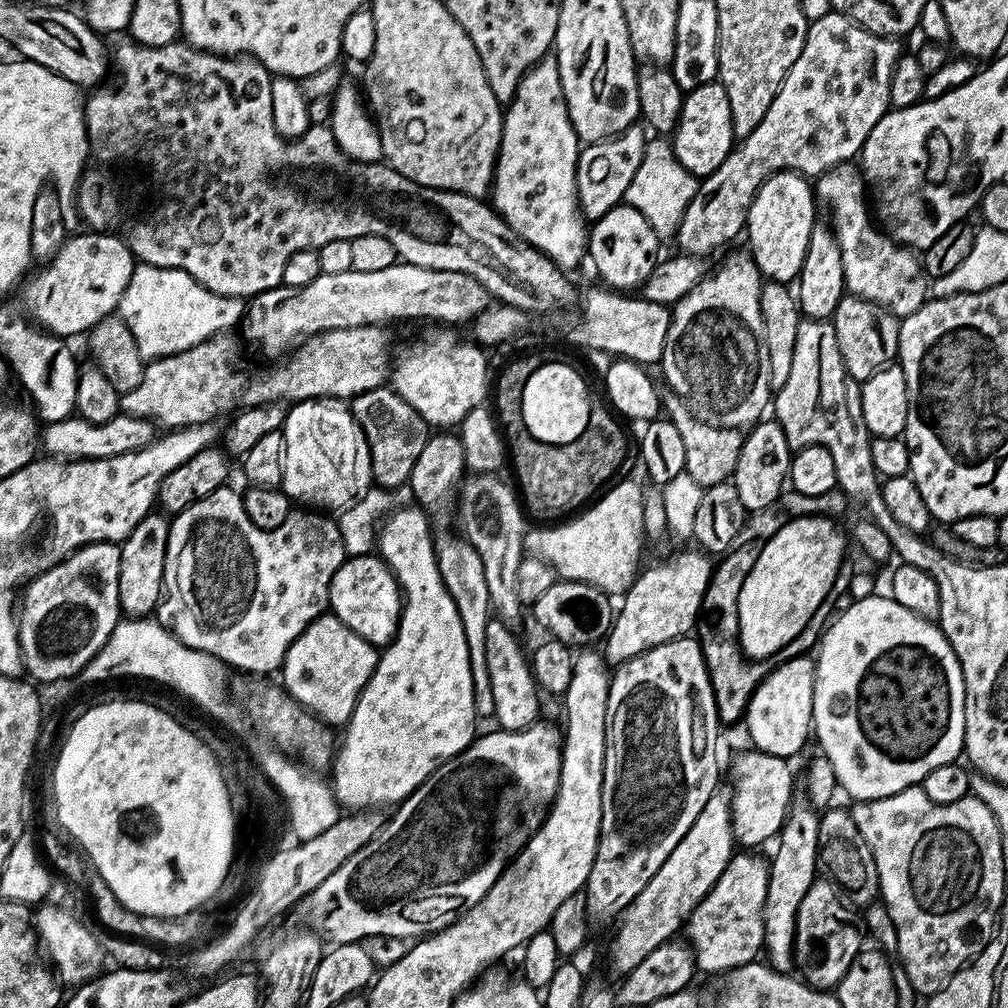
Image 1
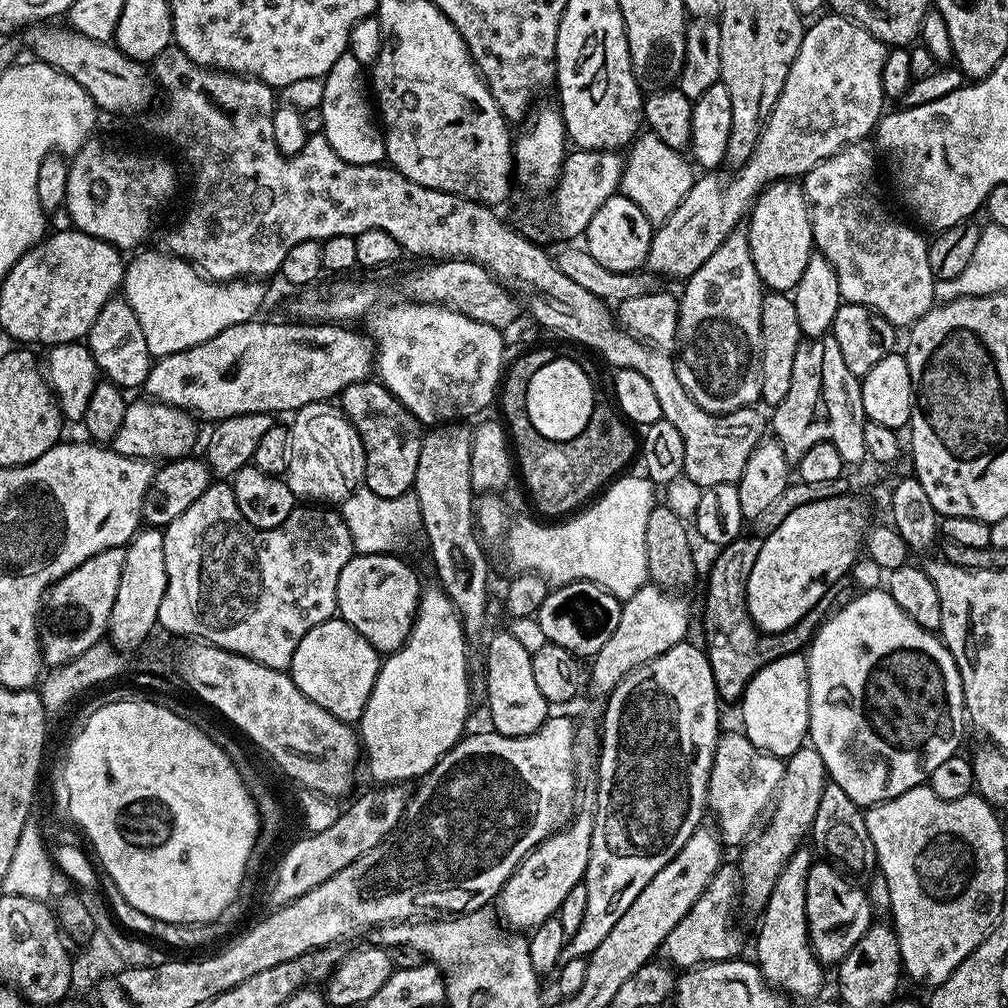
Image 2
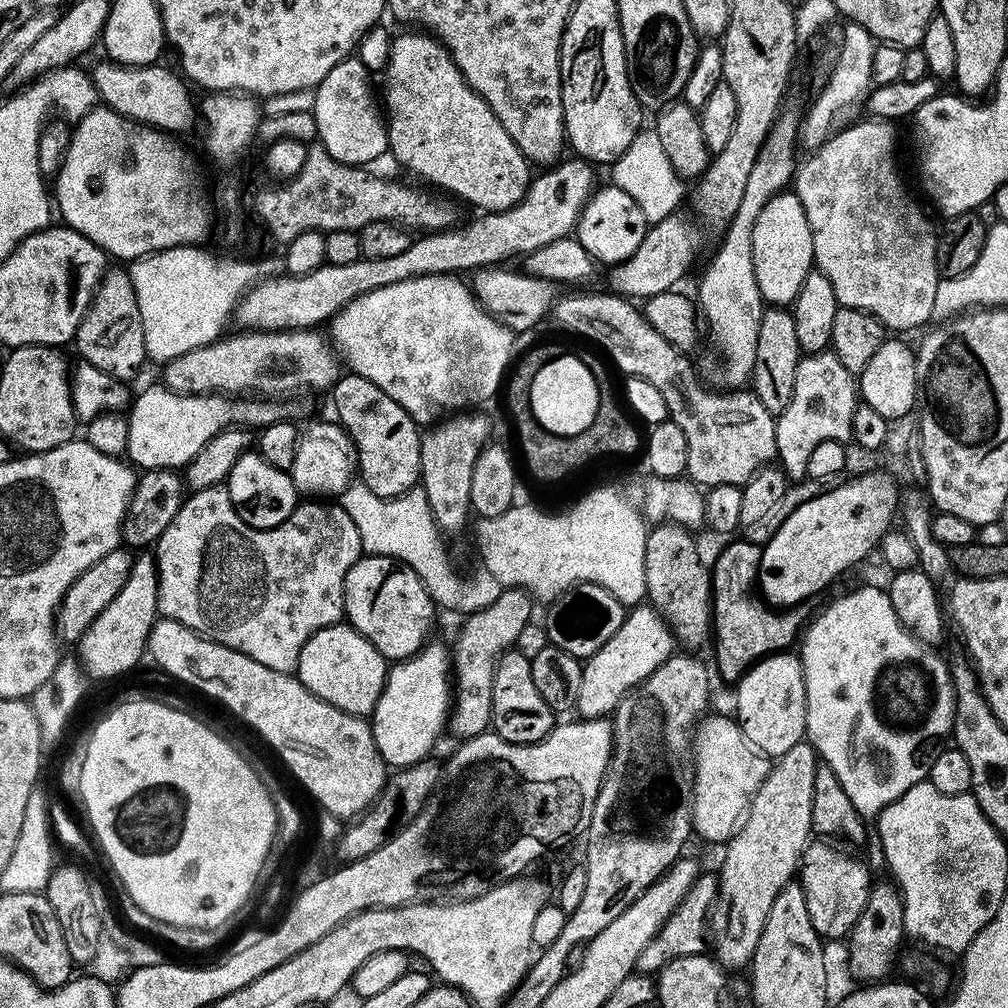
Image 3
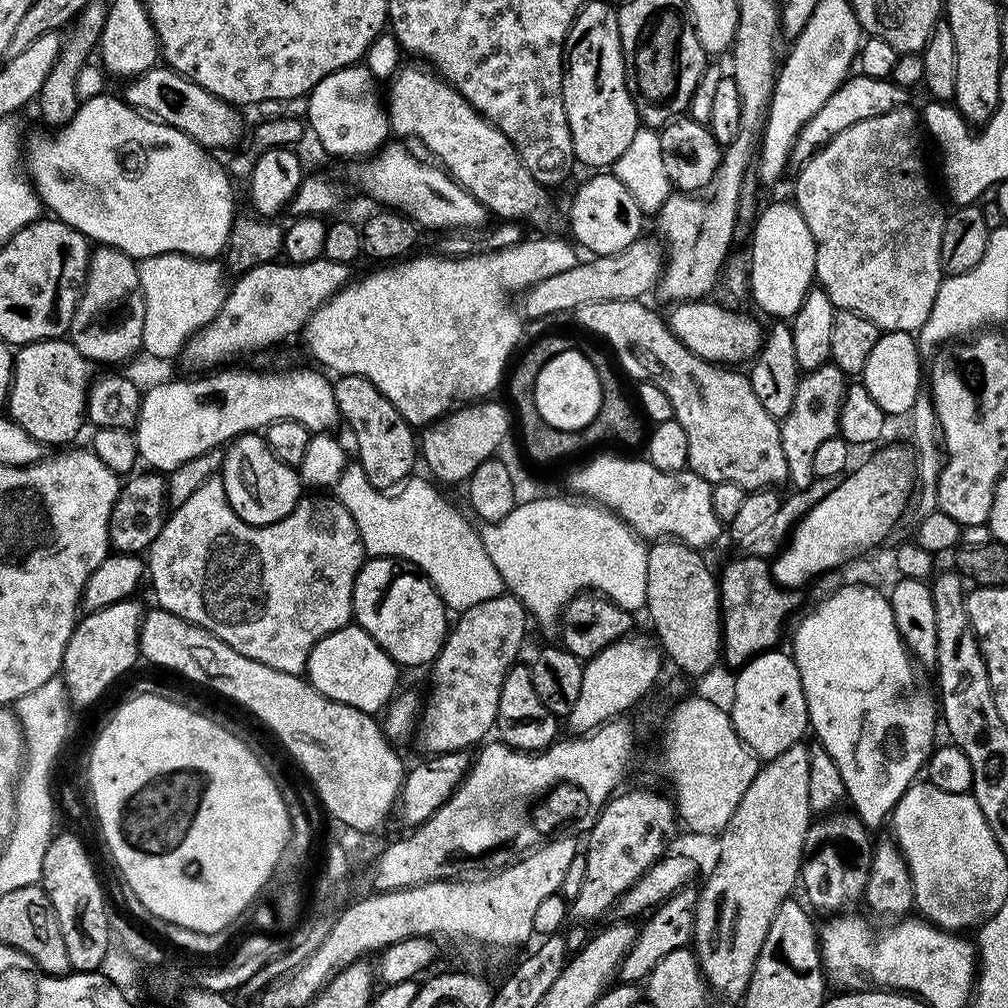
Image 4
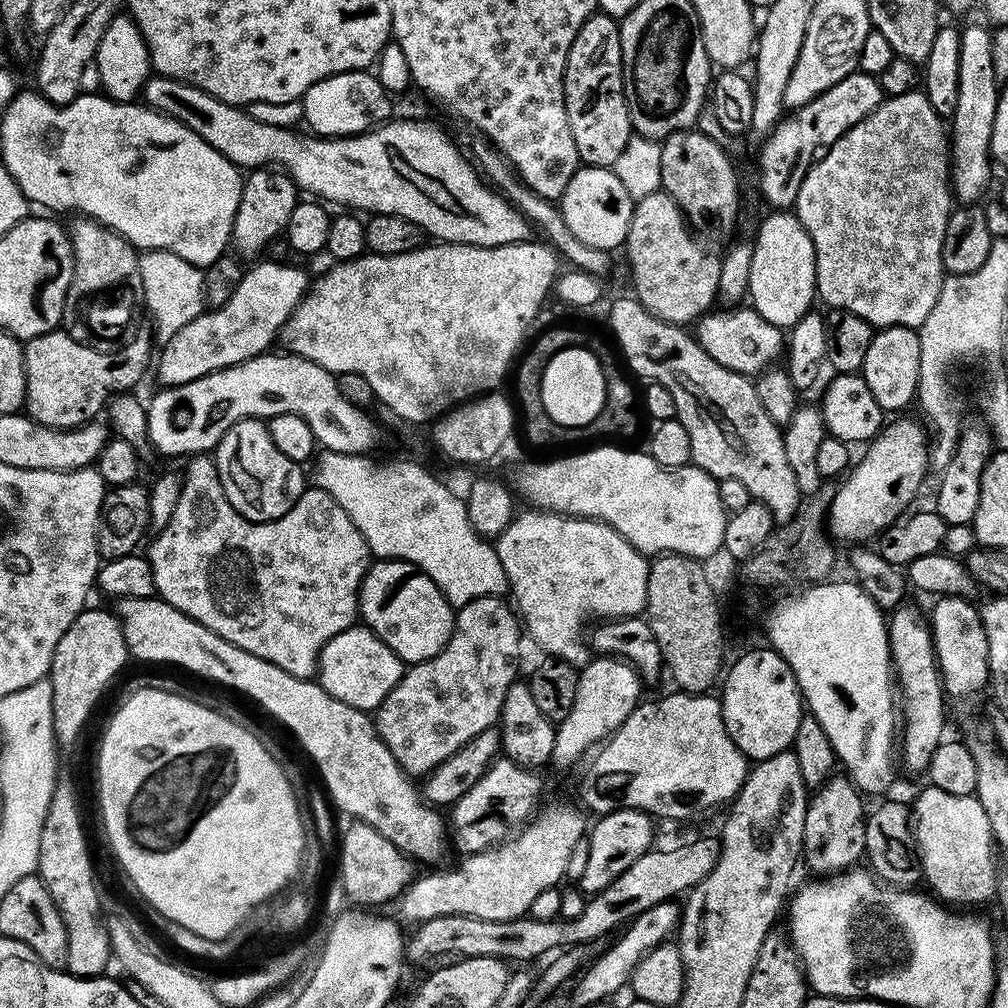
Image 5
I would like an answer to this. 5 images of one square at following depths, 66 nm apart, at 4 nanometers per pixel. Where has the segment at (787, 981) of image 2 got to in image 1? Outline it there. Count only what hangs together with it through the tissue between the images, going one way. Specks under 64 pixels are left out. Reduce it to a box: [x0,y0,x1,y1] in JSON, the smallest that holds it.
[764,798,820,972]

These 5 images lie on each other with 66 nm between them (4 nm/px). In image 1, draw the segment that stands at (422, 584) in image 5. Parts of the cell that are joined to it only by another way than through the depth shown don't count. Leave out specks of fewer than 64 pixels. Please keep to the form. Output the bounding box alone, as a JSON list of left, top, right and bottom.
[328,555,402,646]

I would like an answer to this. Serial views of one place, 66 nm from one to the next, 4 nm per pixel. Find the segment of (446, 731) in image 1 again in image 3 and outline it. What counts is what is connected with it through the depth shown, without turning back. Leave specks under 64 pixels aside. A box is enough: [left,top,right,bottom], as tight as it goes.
[370,642,454,770]

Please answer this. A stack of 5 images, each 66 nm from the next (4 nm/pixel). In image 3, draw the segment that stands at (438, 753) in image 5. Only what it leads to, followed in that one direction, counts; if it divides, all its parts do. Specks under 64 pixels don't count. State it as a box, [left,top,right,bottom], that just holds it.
[450,588,533,738]

